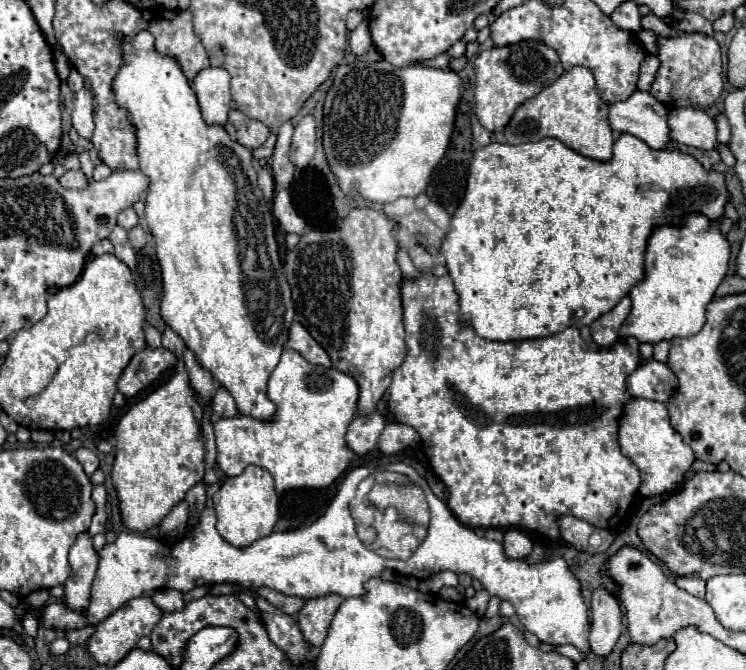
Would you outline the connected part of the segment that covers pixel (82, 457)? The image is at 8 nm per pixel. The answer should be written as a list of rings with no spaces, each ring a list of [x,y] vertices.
[[[78,448],[76,450],[76,460],[82,464],[82,468],[84,468],[84,472],[88,476],[92,476],[92,472],[98,470],[98,466],[100,466],[98,456],[92,450],[88,450],[88,448]]]

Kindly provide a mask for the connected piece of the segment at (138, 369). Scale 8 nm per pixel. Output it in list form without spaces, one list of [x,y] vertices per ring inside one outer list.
[[[144,348],[136,352],[126,366],[124,374],[118,380],[118,390],[132,398],[138,392],[142,392],[146,386],[150,386],[166,368],[176,364],[176,354],[166,348]]]

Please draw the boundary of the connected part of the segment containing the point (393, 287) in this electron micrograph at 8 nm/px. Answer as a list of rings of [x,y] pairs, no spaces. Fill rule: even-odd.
[[[356,208],[340,224],[340,230],[310,230],[286,254],[286,278],[292,288],[296,320],[312,334],[312,338],[328,352],[332,366],[358,382],[358,416],[376,410],[380,398],[390,386],[394,370],[406,356],[400,282],[402,272],[396,264],[398,242],[394,238],[394,222],[376,210]]]

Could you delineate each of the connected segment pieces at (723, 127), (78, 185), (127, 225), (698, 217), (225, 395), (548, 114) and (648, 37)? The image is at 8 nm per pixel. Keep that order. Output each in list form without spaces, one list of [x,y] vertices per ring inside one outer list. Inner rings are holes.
[[[718,114],[714,118],[714,122],[716,122],[716,128],[718,128],[718,142],[728,144],[730,142],[730,124],[728,124],[726,116],[724,114]]]
[[[68,170],[62,178],[58,178],[60,184],[64,188],[76,188],[76,190],[82,190],[88,186],[88,178],[84,176],[82,170]]]
[[[126,208],[124,212],[120,212],[118,224],[120,224],[124,230],[132,230],[132,228],[138,224],[138,216],[136,216],[134,208]]]
[[[688,214],[684,218],[682,228],[674,226],[658,226],[650,240],[648,240],[648,250],[646,250],[646,278],[630,290],[630,300],[632,300],[632,312],[620,326],[620,336],[622,338],[636,338],[638,342],[648,342],[656,344],[660,340],[672,340],[676,336],[692,336],[696,334],[706,318],[704,310],[708,302],[712,300],[718,284],[728,272],[728,262],[730,262],[730,244],[728,240],[720,234],[718,222],[710,222],[702,214]]]
[[[218,388],[214,398],[212,398],[212,422],[216,422],[218,418],[230,418],[230,416],[236,416],[238,410],[236,410],[236,402],[234,398],[230,396],[230,392],[226,388]]]
[[[574,66],[572,70],[564,72],[540,94],[520,104],[510,122],[504,126],[502,134],[508,144],[524,144],[552,136],[586,158],[602,162],[612,158],[614,136],[608,124],[608,108],[596,94],[592,72],[582,66]]]
[[[642,30],[640,34],[638,34],[638,38],[640,38],[640,42],[644,44],[644,48],[648,50],[648,52],[652,52],[652,54],[656,54],[658,52],[658,44],[656,44],[656,34],[654,32],[650,32],[650,30]]]

